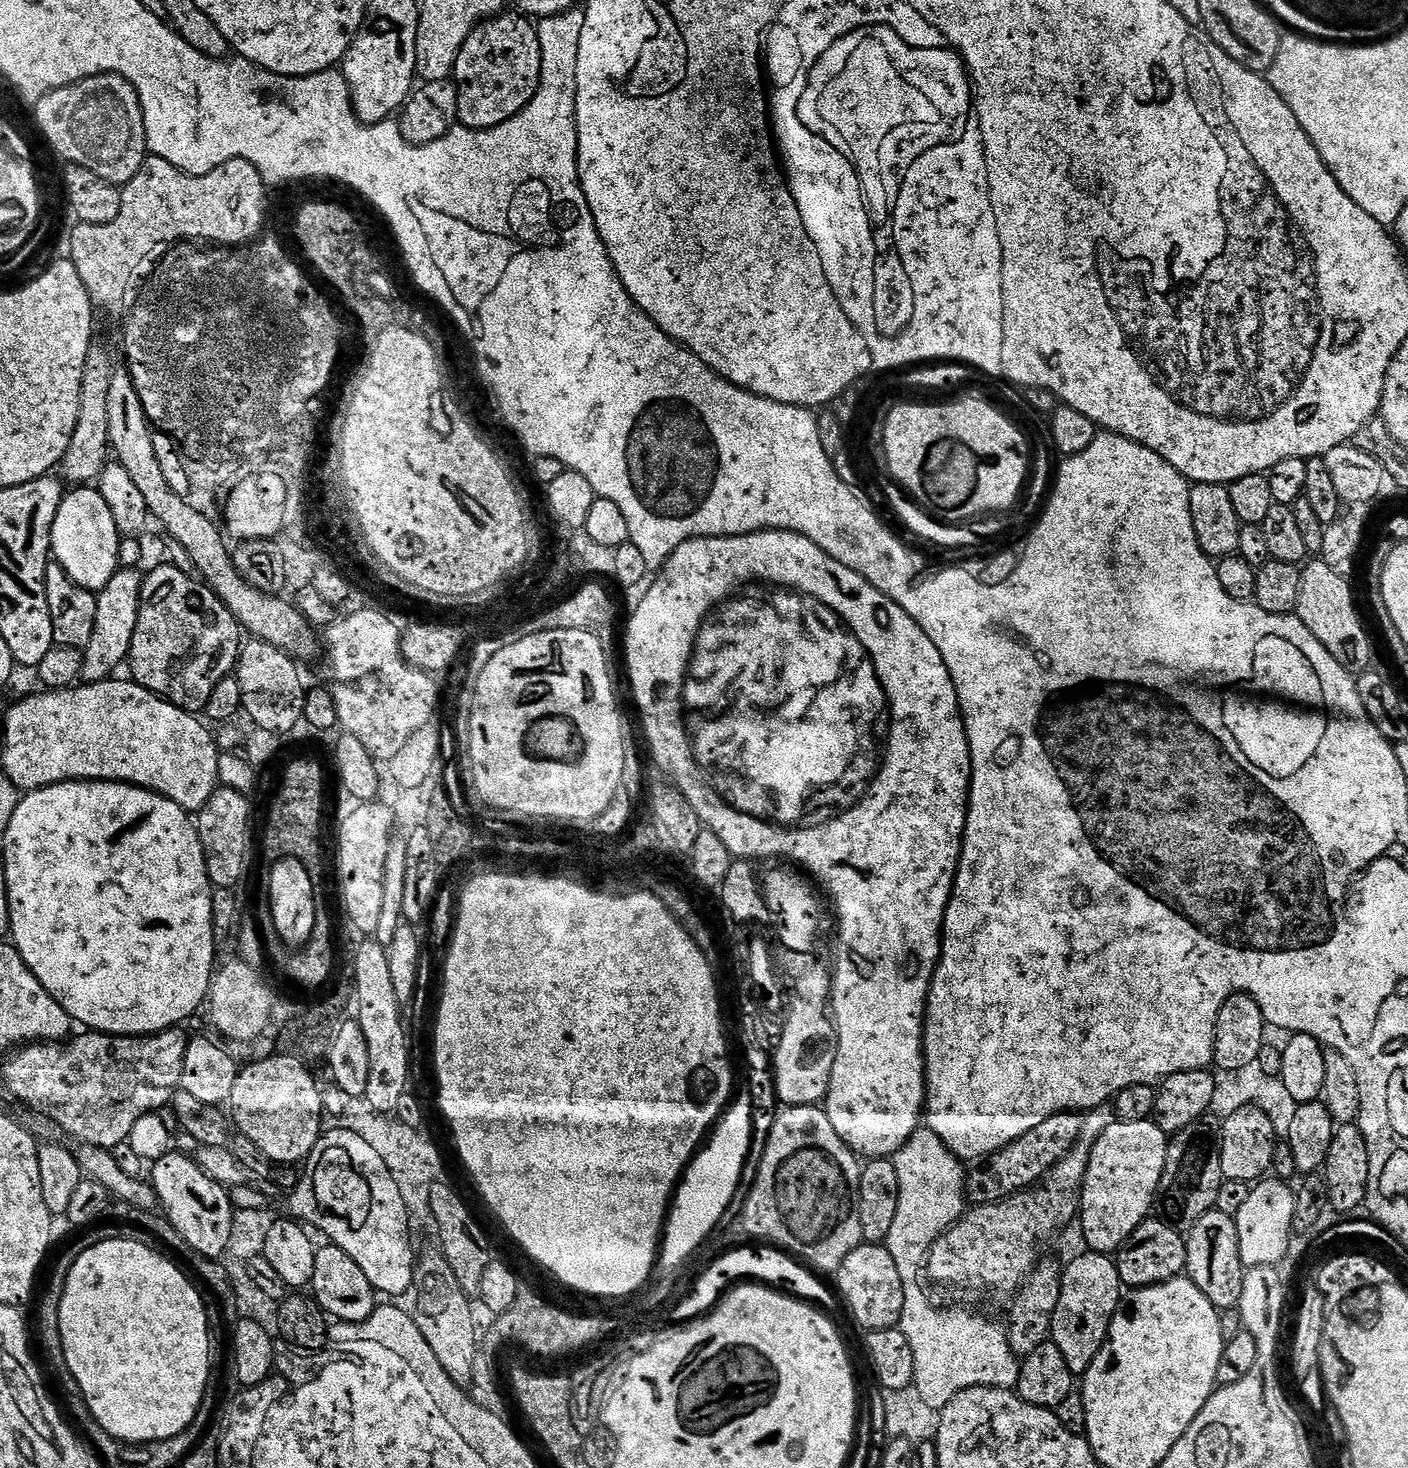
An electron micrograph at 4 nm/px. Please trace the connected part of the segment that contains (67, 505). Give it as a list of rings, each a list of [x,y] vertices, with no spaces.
[[[71,489],[61,502],[51,527],[51,557],[64,565],[73,584],[98,594],[120,569],[122,539],[118,530],[117,515],[99,489]]]

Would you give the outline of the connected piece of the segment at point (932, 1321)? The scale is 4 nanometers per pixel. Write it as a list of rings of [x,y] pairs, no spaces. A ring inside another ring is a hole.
[[[908,1304],[908,1312],[902,1310],[902,1318],[898,1325],[906,1334],[906,1342],[910,1342],[910,1350],[914,1350],[916,1367],[914,1383],[923,1393],[923,1402],[929,1410],[942,1410],[955,1396],[967,1388],[1006,1388],[1015,1389],[1020,1382],[1021,1361],[1012,1352],[1011,1347],[1004,1348],[1000,1344],[1000,1336],[992,1332],[992,1328],[980,1328],[980,1324],[972,1324],[972,1320],[944,1320],[944,1316],[936,1316],[936,1312],[928,1312],[924,1304]]]

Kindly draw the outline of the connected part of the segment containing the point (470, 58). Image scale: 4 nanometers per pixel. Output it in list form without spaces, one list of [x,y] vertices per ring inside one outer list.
[[[493,19],[473,32],[456,60],[458,76],[460,72],[468,83],[456,100],[457,117],[463,125],[484,128],[488,122],[513,116],[531,102],[540,88],[542,54],[537,25],[528,20],[504,19]]]

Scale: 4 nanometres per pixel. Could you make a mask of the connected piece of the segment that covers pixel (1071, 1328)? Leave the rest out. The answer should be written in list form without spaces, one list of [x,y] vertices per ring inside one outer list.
[[[1085,1250],[1063,1269],[1057,1308],[1048,1322],[1051,1343],[1062,1350],[1066,1366],[1073,1374],[1087,1372],[1108,1337],[1108,1327],[1122,1299],[1120,1275],[1111,1255]]]

